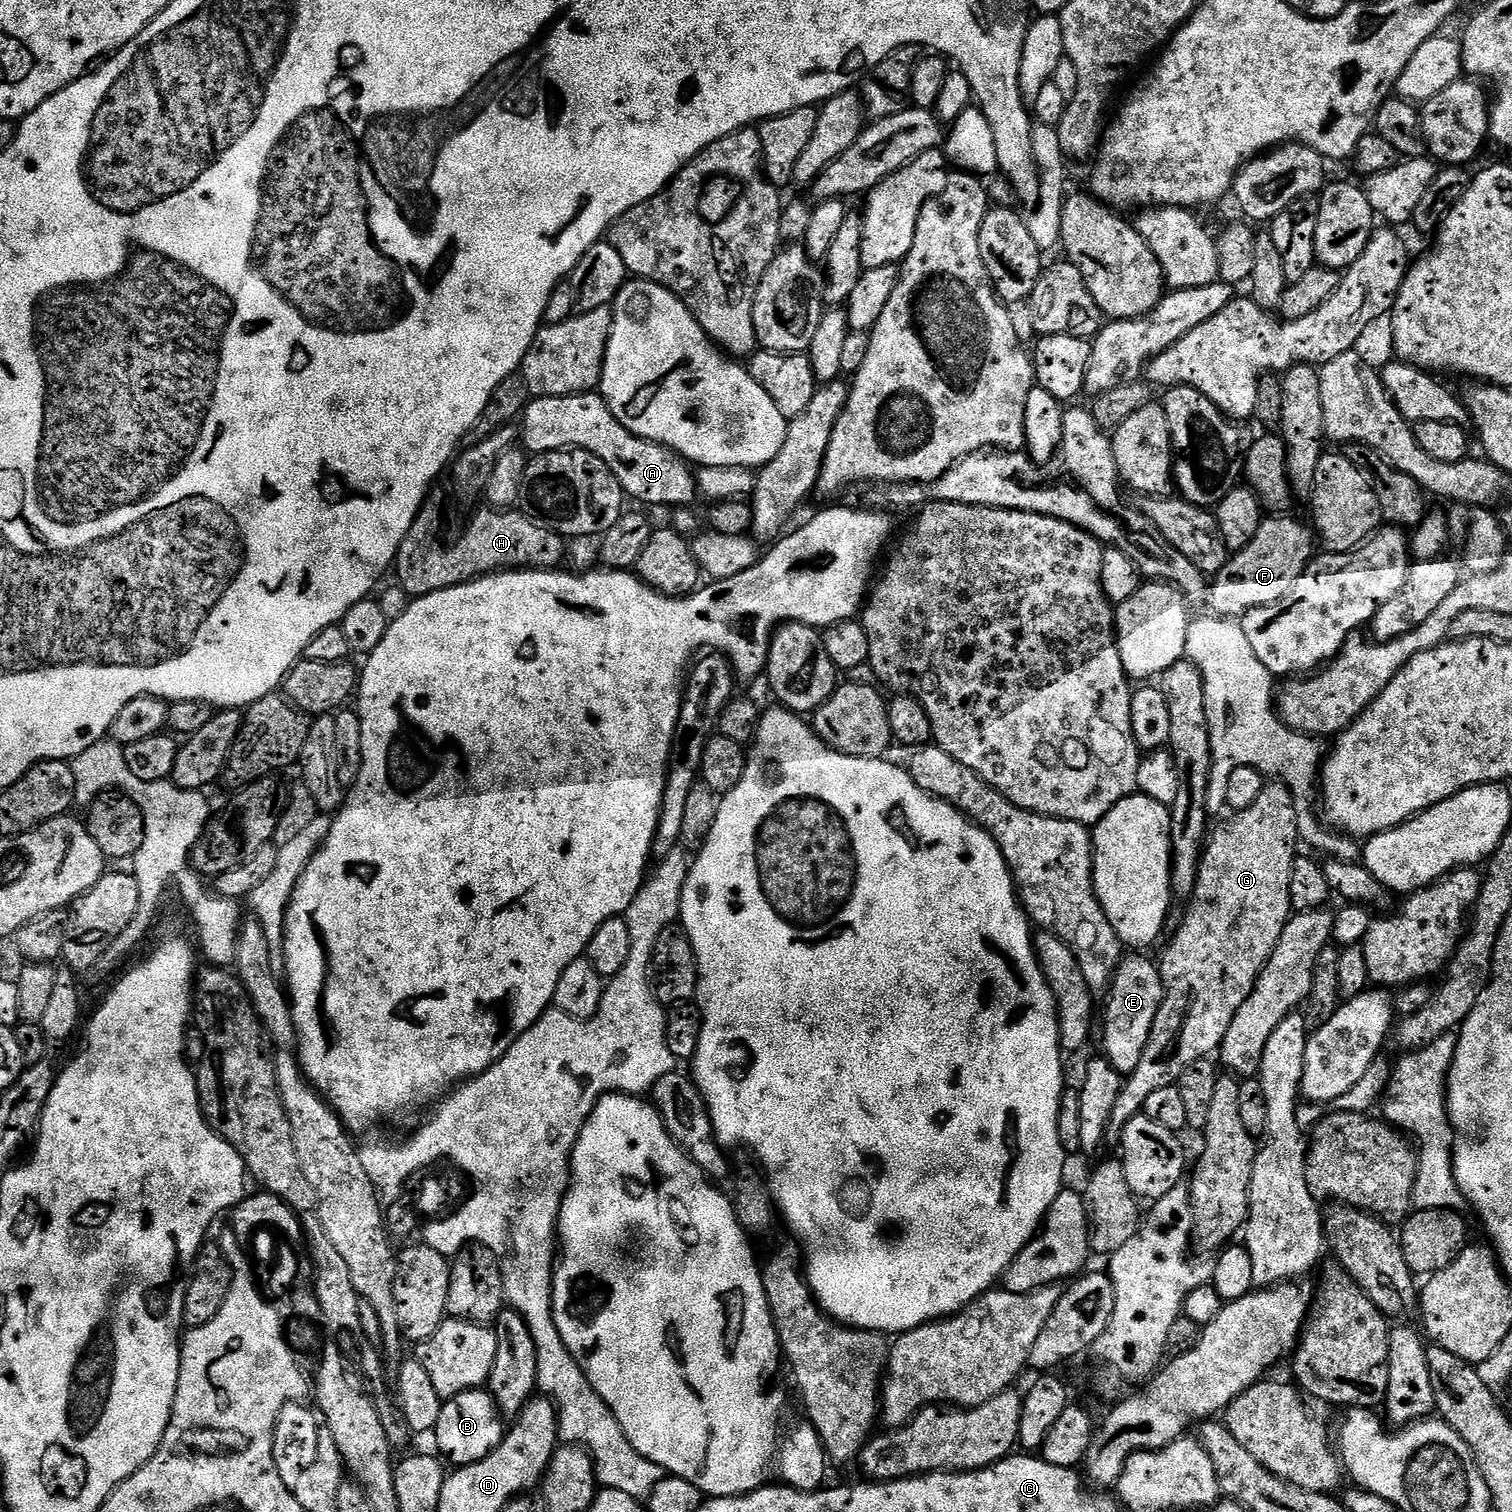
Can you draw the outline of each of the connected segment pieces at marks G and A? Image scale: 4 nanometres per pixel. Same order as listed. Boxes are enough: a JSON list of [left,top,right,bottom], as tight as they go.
[[1106,782,1301,1145],[522,391,698,510]]

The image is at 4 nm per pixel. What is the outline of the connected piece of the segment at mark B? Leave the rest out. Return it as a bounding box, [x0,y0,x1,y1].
[434,1388,506,1466]

